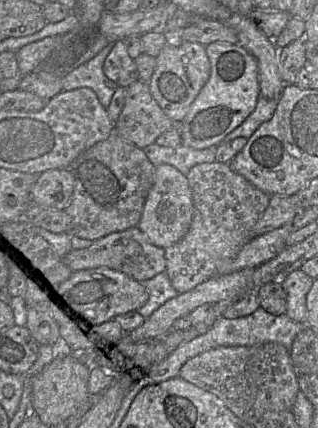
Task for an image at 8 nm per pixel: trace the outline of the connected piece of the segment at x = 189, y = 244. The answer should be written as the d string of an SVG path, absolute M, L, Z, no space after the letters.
M212 162L193 166L186 175L193 198L193 217L186 235L165 249L166 273L178 294L188 292L216 275L217 269L230 264L242 247L253 238L253 227L270 202L270 195L256 188L243 176L234 172L229 163Z

